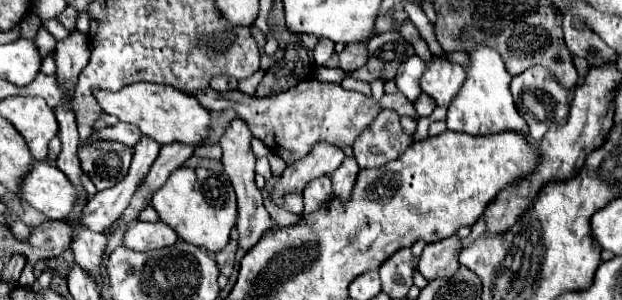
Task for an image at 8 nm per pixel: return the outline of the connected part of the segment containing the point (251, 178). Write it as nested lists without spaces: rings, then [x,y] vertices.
[[[239,116],[227,126],[225,134],[219,138],[219,146],[223,148],[223,158],[221,158],[223,170],[227,172],[233,184],[233,190],[237,194],[237,230],[239,230],[239,246],[243,250],[253,248],[263,236],[263,232],[271,226],[271,216],[263,206],[261,190],[255,186],[255,156],[251,150],[251,140],[253,140],[253,134],[247,122],[243,122],[243,118]]]

